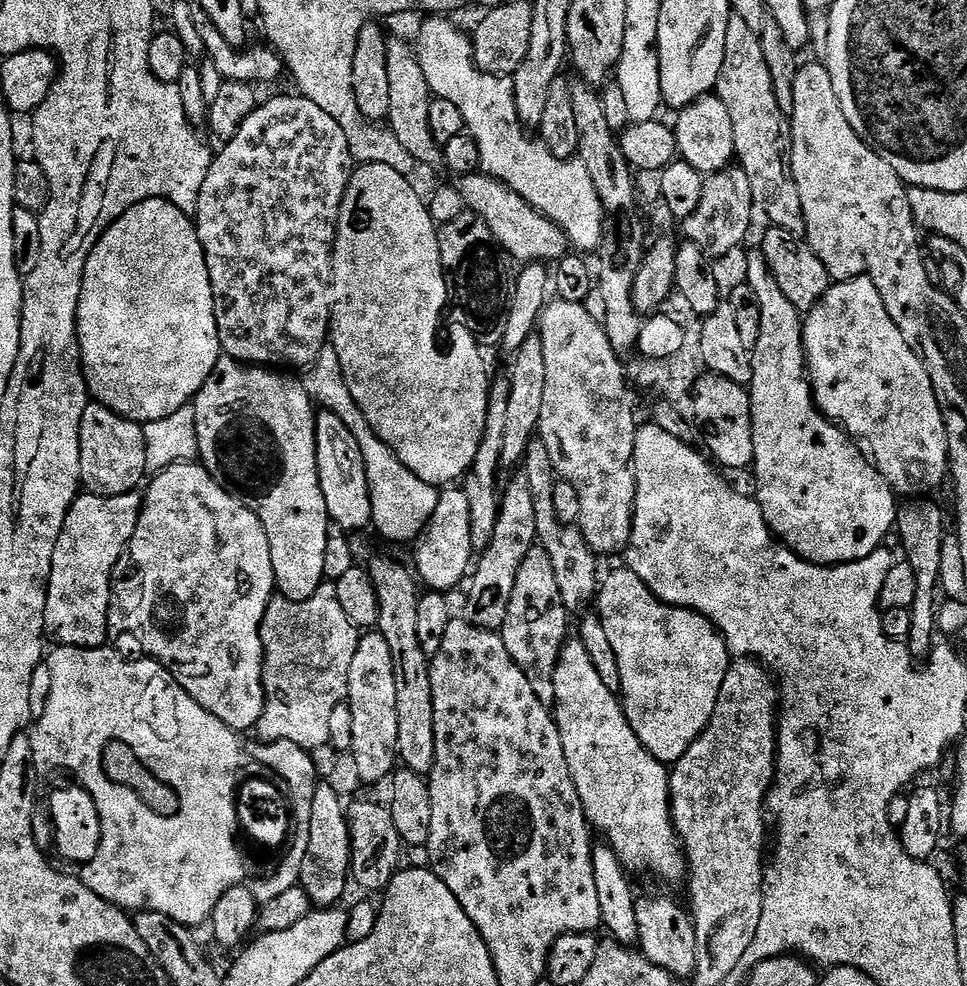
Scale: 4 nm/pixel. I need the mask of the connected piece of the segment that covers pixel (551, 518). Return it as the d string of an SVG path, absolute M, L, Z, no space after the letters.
M533 438L524 454L522 474L526 482L530 482L530 495L534 498L534 514L536 515L536 534L539 547L550 554L550 562L554 565L554 579L558 581L558 594L562 594L562 602L570 614L583 613L588 603L595 601L598 596L598 576L596 580L597 553L586 542L579 527L563 524L554 514L554 486L558 477L554 470L554 462L545 443L539 438Z

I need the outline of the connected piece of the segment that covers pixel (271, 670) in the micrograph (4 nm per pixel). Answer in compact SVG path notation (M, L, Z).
M325 582L321 584L319 590L313 596L306 598L306 602L290 602L285 596L279 594L273 595L271 602L266 606L266 614L262 618L260 637L262 638L262 646L264 647L264 669L262 670L264 712L260 716L259 722L256 723L254 729L255 735L260 735L261 738L259 739L267 743L278 743L285 740L286 742L294 742L295 746L307 750L315 750L314 748L322 746L325 747L330 738L330 718L334 715L334 706L345 703L348 698L350 666L354 663L354 650L358 650L358 642L361 638L361 633L350 622L350 618L346 618L346 613L342 610L342 605L338 602L335 583Z

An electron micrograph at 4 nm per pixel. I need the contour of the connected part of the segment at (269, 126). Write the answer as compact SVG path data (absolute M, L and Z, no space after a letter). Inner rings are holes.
M299 94L276 96L273 100L257 103L256 108L241 124L231 141L215 153L206 182L202 182L202 194L194 213L196 233L206 254L206 266L210 270L210 286L214 290L214 314L220 335L220 347L225 357L239 360L249 366L280 366L289 364L292 368L307 369L318 358L318 354L330 340L332 326L332 244L336 241L336 219L342 206L342 198L348 189L348 177L354 171L350 146L342 126L326 114L326 110L314 106Z

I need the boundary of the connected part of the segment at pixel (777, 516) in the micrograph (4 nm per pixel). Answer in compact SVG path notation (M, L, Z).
M759 251L748 256L748 276L746 282L758 294L758 306L762 310L762 334L758 338L755 348L751 349L752 357L752 437L754 438L754 473L756 472L756 492L754 498L759 502L762 514L766 518L772 535L791 548L797 556L808 560L811 564L835 566L837 564L852 563L855 560L865 560L868 555L876 551L885 543L884 539L893 535L896 527L896 509L898 507L897 493L886 482L886 478L872 463L871 459L862 451L861 445L853 440L839 424L832 423L816 406L816 398L812 395L812 386L806 375L806 361L804 359L804 330L802 327L802 313L778 290L778 282L774 282L774 274L770 274L768 263Z

